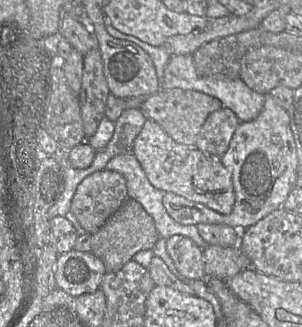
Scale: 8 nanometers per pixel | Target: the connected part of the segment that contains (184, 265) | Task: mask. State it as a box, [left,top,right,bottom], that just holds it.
[166,235,205,279]

